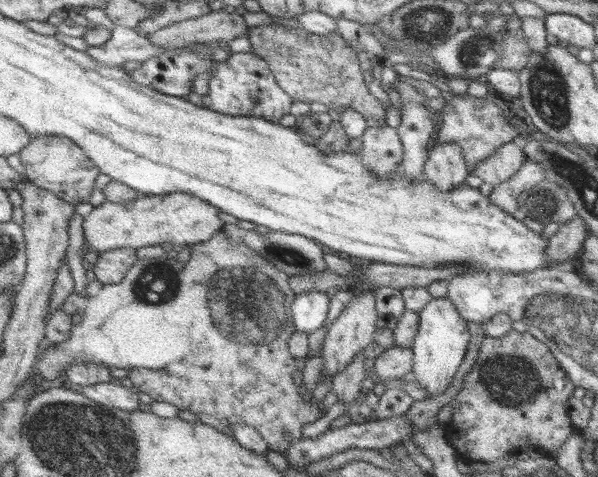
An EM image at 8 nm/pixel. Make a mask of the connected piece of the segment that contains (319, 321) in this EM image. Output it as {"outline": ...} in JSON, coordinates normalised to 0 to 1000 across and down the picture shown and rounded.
{"outline":[[[535,608],[498,616],[492,633],[492,675],[500,696],[523,700],[547,683],[555,642],[555,616]]]}

